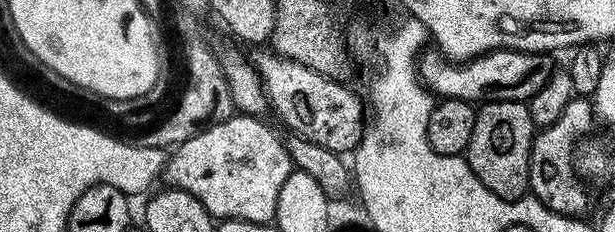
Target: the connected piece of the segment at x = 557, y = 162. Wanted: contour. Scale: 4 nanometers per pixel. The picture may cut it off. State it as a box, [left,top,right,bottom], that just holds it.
[529,96,596,216]

